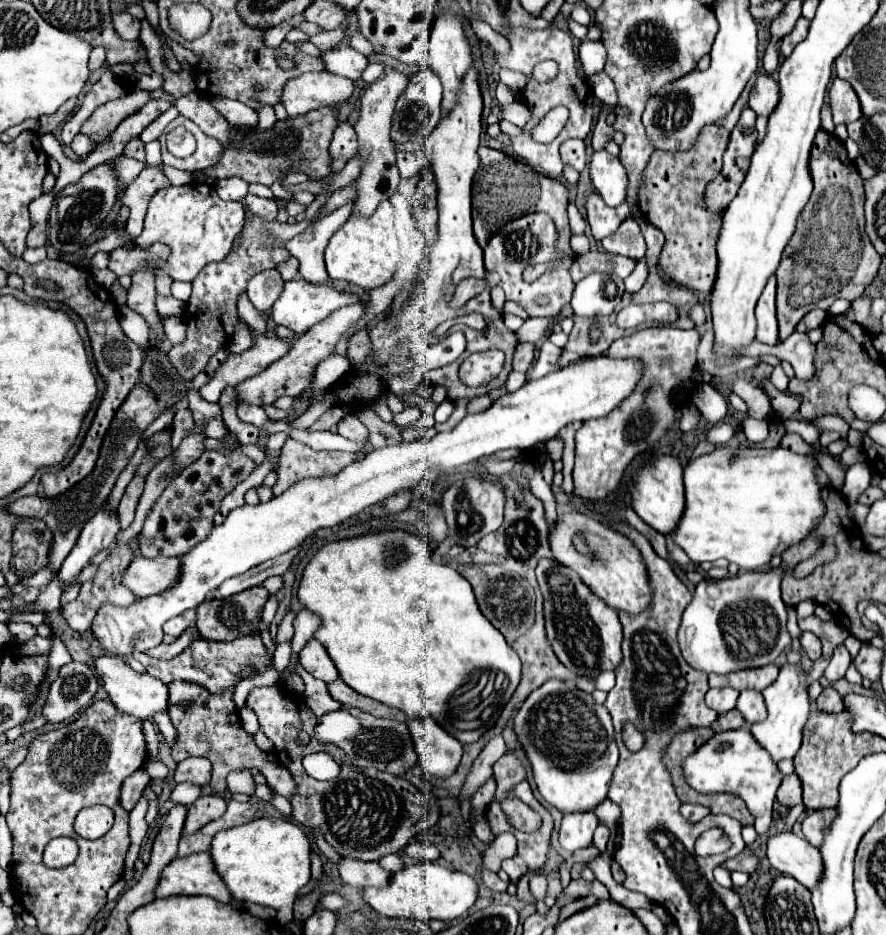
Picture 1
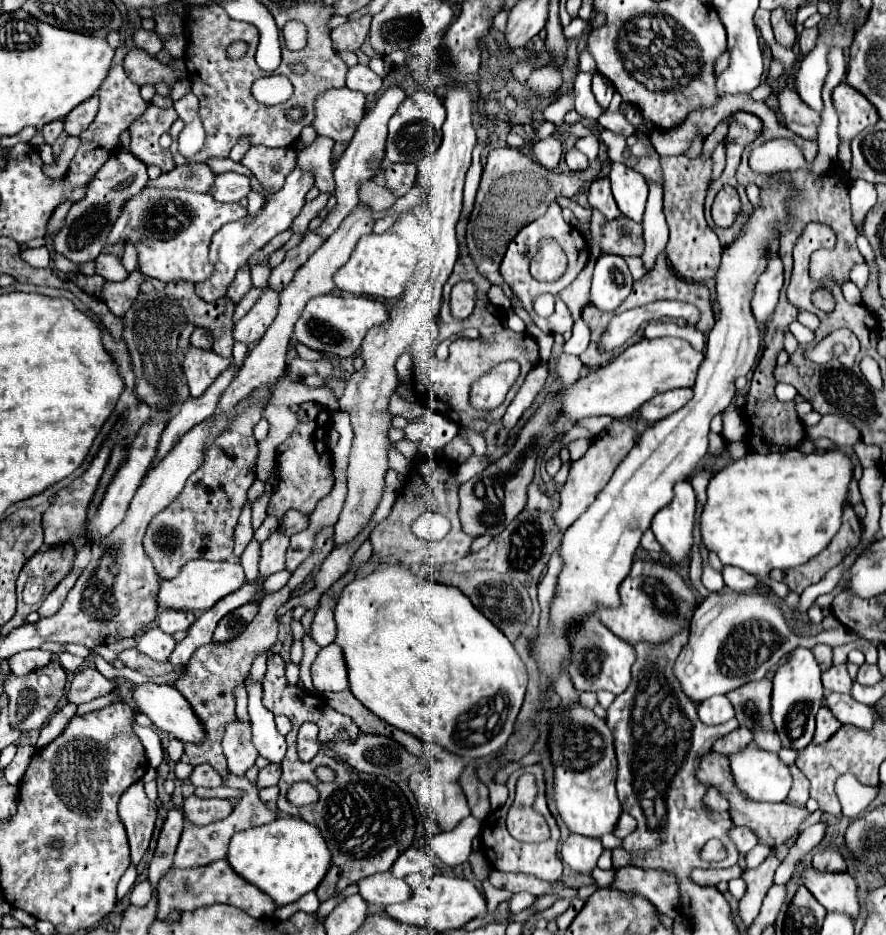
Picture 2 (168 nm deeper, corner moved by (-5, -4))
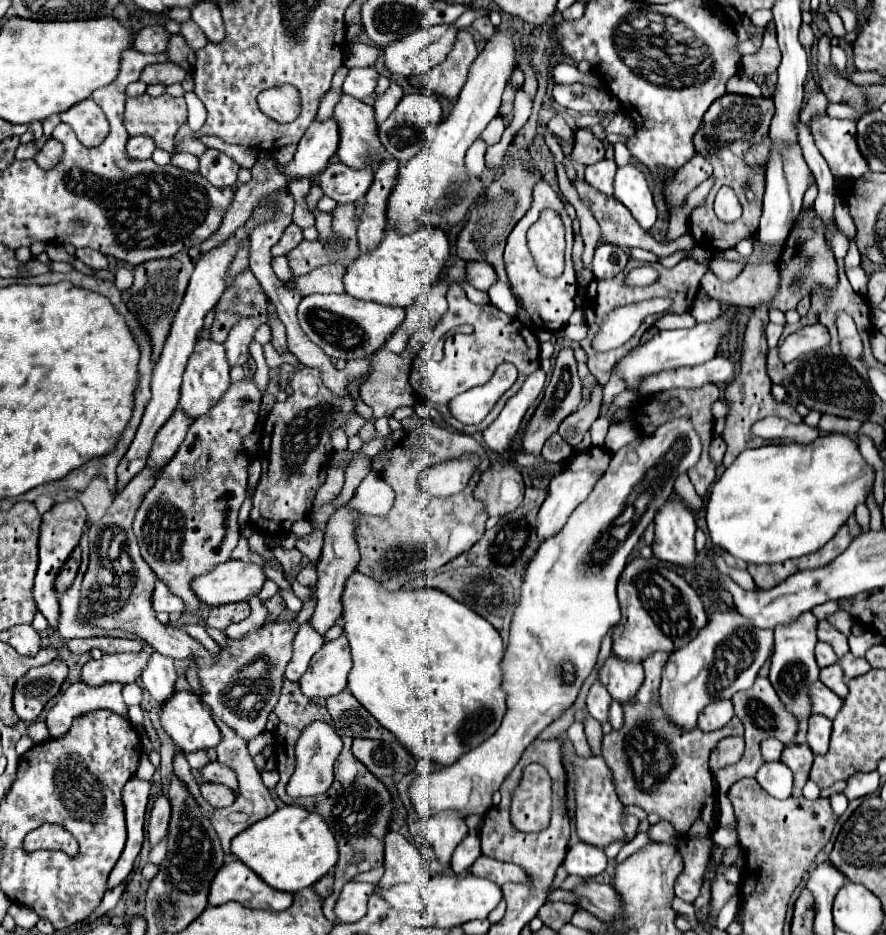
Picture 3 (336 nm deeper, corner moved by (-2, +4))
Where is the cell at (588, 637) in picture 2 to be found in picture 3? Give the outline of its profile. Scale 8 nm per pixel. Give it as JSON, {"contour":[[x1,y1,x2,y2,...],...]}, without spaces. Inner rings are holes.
{"contour":[[610,655,600,669,600,681,618,703,630,703,636,697,644,681,644,669,640,663,628,663]]}

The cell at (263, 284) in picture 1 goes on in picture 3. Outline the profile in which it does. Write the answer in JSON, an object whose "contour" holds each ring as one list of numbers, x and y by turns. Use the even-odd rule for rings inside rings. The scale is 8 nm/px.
{"contour":[[246,317,246,319,240,319,238,325,232,327,232,331,228,335,228,341,224,343,224,347,226,347,226,359,228,359,230,367,234,367,234,365,246,365,246,361,250,357,248,345,250,345,258,325,260,323,256,319]]}

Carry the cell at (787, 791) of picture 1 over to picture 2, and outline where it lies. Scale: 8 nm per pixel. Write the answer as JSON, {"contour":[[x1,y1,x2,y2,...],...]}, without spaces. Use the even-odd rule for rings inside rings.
{"contour":[[791,765,789,769,793,775,793,787,789,791,789,801,795,805,805,805,809,799,809,781,805,779,805,775,795,765]]}

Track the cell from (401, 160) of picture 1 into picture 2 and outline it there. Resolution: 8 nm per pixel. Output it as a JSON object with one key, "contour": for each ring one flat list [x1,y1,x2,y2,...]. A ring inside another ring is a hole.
{"contour":[[389,163,385,167,385,187,395,195,405,195,417,179,417,165,413,163]]}

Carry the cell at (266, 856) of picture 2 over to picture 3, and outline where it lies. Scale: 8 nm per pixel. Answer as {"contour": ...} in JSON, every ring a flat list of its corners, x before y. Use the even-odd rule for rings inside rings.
{"contour":[[284,805,268,819,254,823,232,841,232,853,278,891,296,893,320,881,338,861,336,839,320,815,298,805]]}

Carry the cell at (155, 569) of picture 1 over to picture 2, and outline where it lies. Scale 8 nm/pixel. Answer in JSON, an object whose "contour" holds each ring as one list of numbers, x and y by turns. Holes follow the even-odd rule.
{"contour":[[187,561,181,567,175,579,161,579,157,591,157,605,159,609,175,609,175,611,207,611,219,599,233,593,245,583,245,573,239,561]]}

